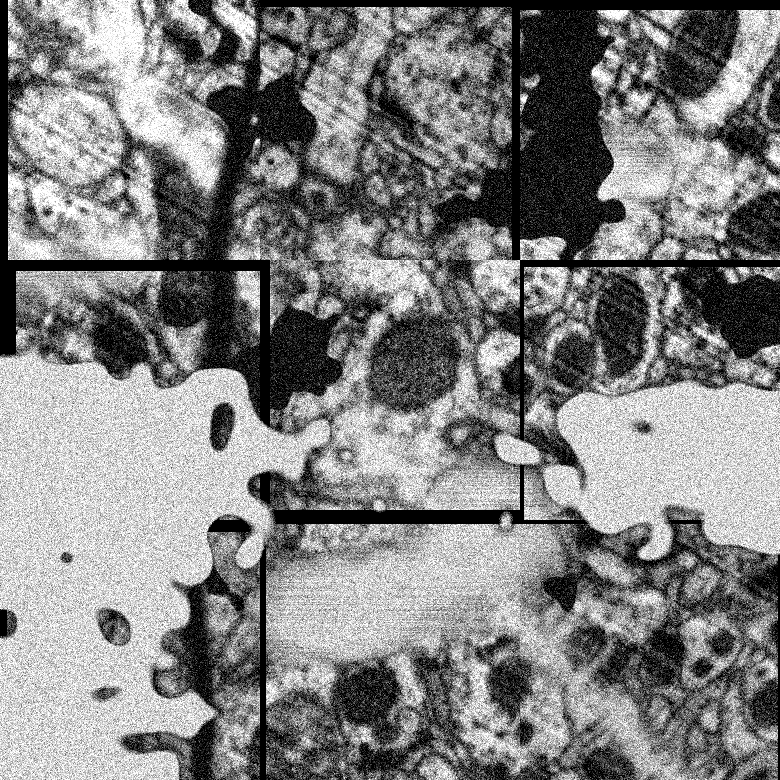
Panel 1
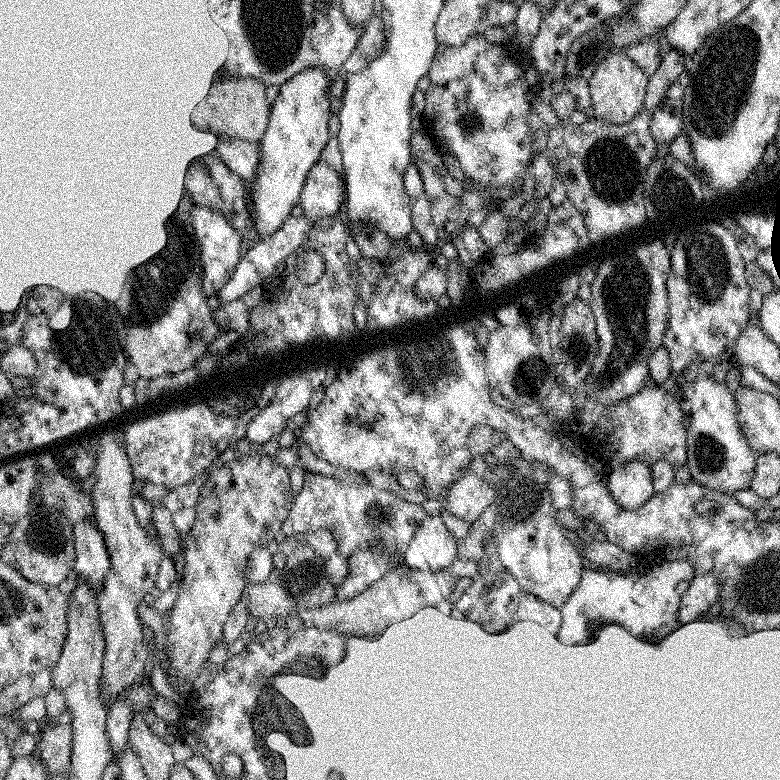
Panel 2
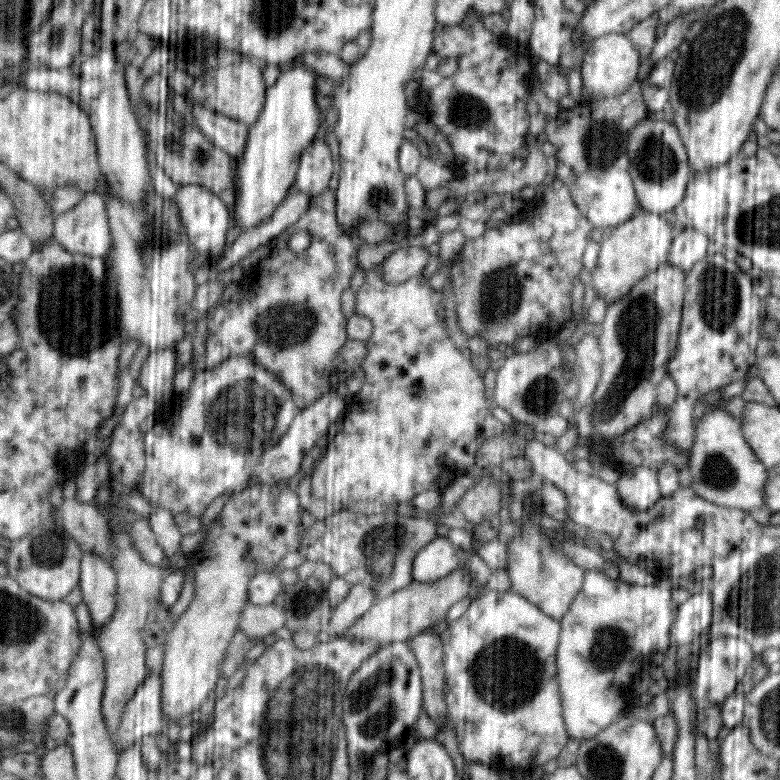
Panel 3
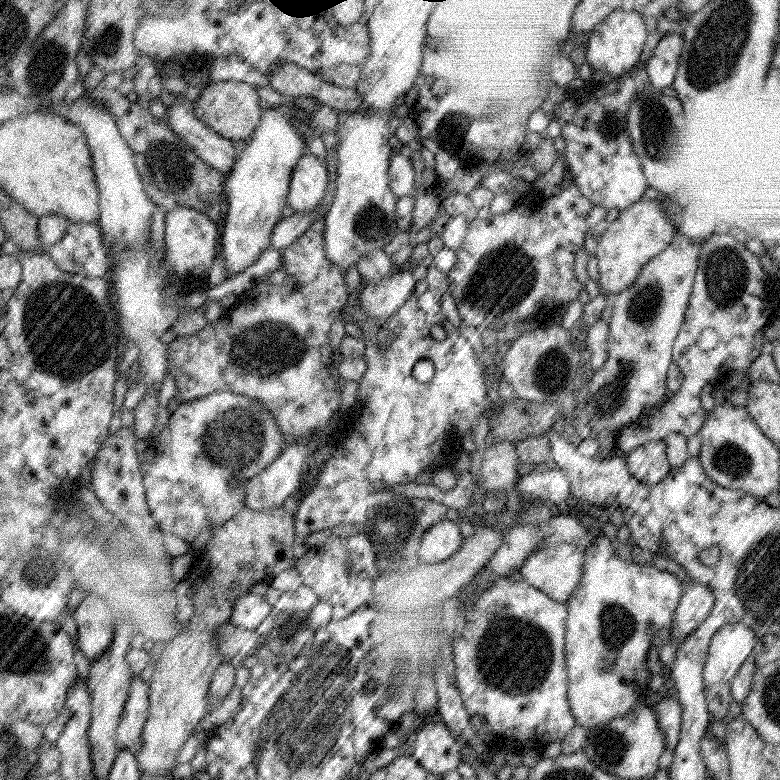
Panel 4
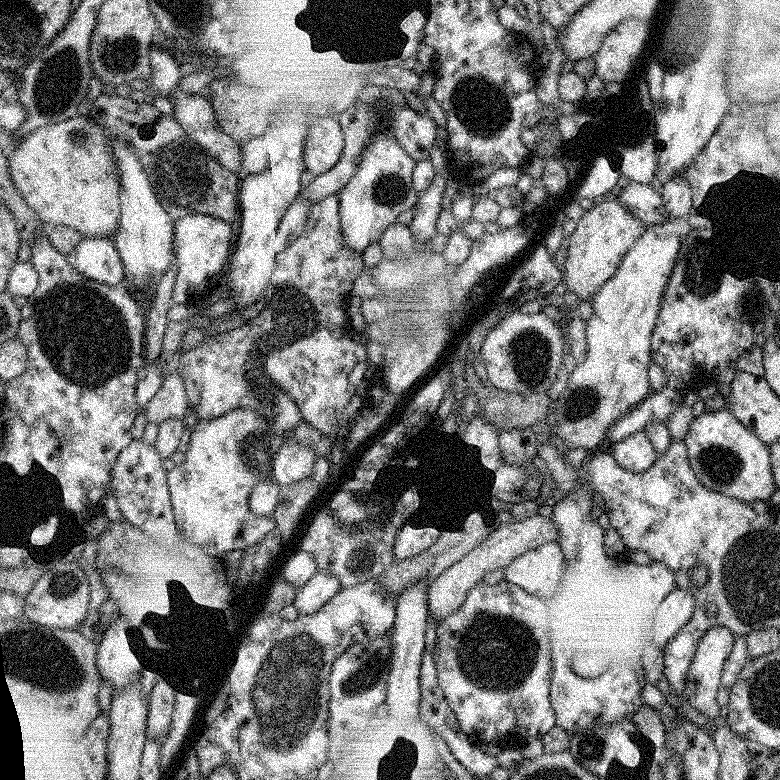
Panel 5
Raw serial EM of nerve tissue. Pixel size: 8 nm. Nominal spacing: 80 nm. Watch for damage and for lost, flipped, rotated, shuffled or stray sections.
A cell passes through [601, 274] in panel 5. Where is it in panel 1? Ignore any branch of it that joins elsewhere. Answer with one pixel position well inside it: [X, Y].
[629, 230]

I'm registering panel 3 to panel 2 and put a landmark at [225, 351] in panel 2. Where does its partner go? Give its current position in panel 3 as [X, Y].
[213, 316]

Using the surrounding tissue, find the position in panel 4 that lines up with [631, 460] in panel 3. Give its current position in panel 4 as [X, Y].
[639, 439]

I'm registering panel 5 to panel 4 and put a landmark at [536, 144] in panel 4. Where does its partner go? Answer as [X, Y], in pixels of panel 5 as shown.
[542, 153]

